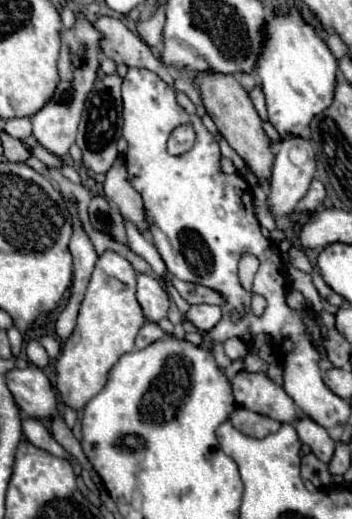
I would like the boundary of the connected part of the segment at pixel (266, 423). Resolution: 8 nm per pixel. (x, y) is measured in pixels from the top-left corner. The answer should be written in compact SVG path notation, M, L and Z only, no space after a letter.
M237 407L231 413L231 423L243 435L249 435L249 437L255 437L255 439L263 439L263 437L267 437L269 433L275 433L281 427L279 421L265 417L265 415L259 415L255 411L249 411L249 409L241 409L241 407Z

